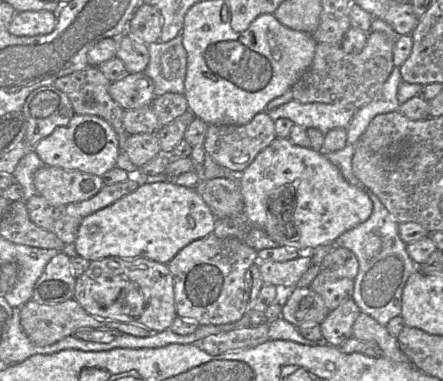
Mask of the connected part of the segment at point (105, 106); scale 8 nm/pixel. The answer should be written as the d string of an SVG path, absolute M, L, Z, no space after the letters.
M97 66L65 75L55 80L53 85L64 92L77 115L95 115L106 120L118 136L119 153L125 152L128 137L123 128L124 109L115 102L109 92L109 81Z

